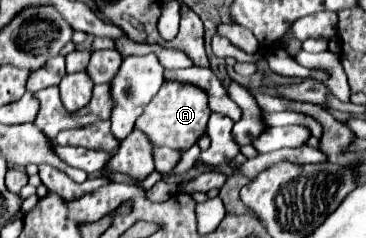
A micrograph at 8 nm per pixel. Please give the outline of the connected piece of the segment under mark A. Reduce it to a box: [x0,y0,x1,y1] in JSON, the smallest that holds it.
[136,82,210,152]

